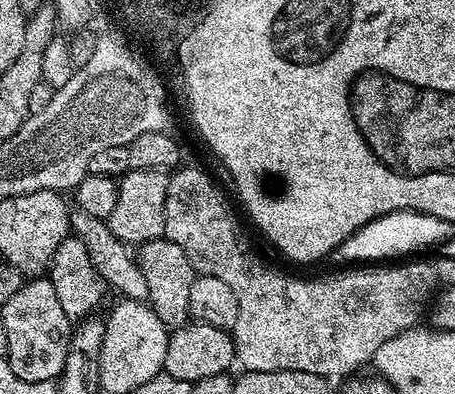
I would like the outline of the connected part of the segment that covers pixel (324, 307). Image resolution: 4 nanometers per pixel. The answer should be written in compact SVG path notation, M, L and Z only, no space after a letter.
M182 168L172 171L167 181L165 236L185 250L185 258L189 258L198 275L221 278L221 282L225 282L225 286L237 294L237 322L233 339L235 359L240 369L248 372L293 370L328 378L347 378L356 373L353 371L362 364L370 365L375 359L375 351L385 346L389 338L420 323L419 315L424 315L437 288L435 270L430 263L391 262L386 266L347 266L342 269L344 272L331 272L328 276L315 276L312 280L290 276L266 264L243 241L239 233L239 220L226 194L201 169Z

